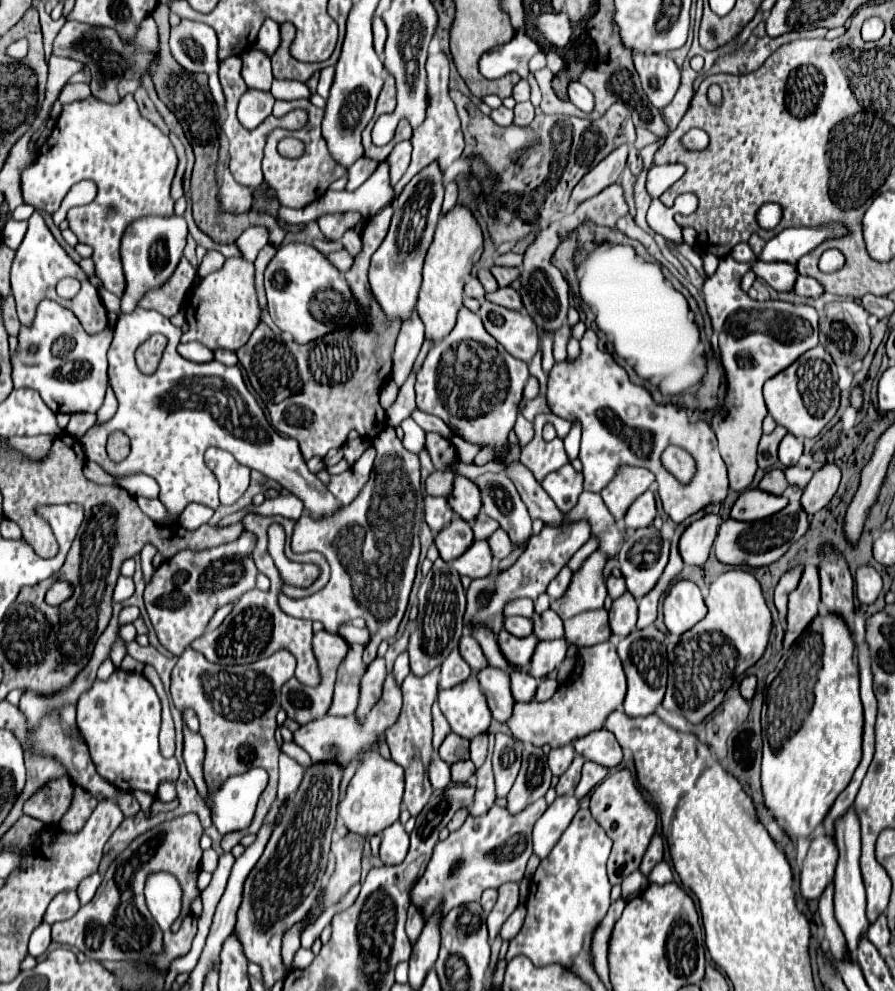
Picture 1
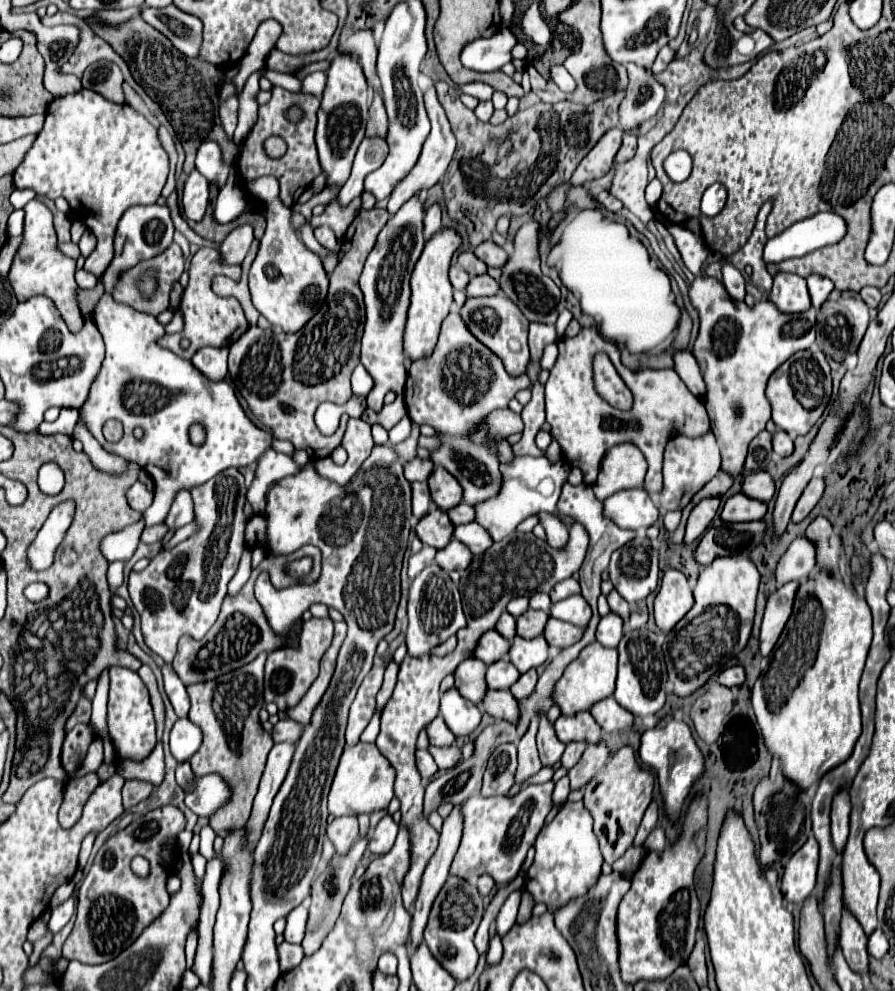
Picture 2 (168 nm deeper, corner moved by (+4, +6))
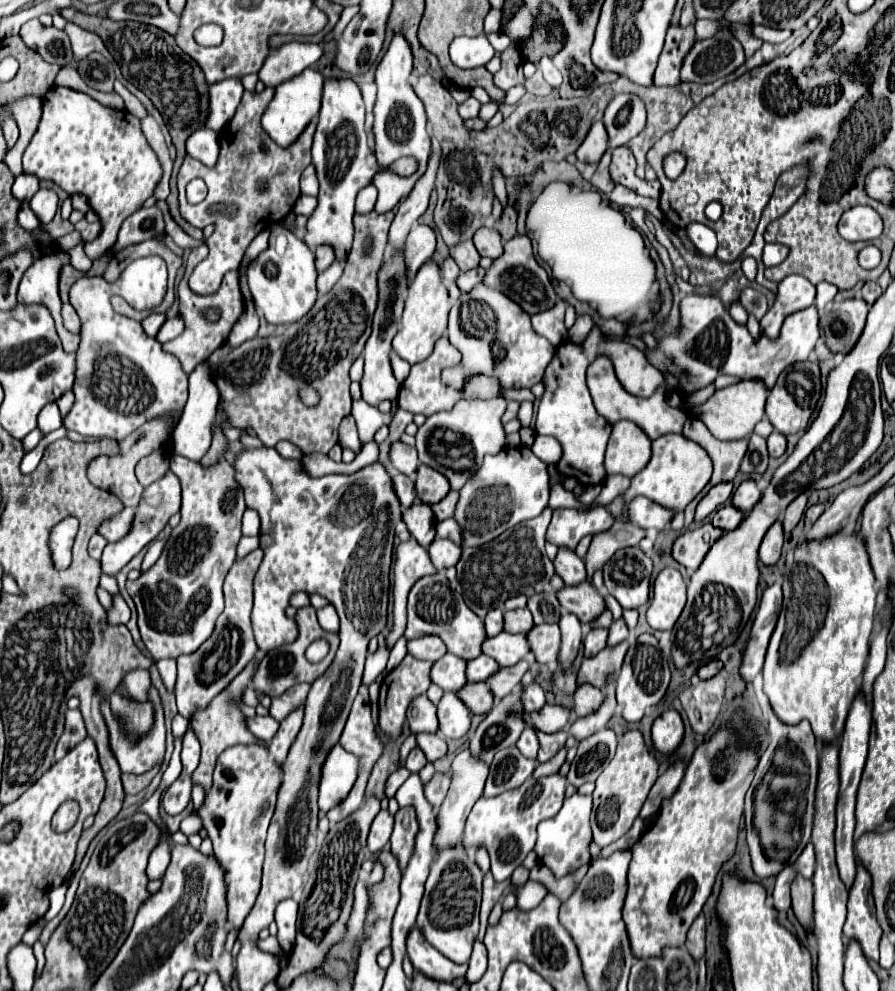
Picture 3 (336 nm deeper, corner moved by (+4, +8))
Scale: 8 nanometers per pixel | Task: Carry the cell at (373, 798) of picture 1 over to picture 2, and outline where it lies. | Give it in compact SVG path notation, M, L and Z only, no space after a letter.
M357 743L355 747L345 747L329 791L329 803L327 803L329 813L333 817L343 817L343 815L361 815L387 809L389 801L395 797L393 781L395 771L391 769L389 761L379 753L377 745Z

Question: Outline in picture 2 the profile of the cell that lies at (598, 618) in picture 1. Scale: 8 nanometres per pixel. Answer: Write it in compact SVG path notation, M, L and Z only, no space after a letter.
M549 617L547 625L545 625L545 631L543 631L543 637L551 647L565 649L565 647L575 645L583 637L583 629L573 627L571 623Z

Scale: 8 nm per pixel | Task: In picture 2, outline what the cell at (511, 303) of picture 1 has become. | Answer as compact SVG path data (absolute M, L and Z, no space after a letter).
M477 275L477 277L471 277L465 293L467 293L467 297L495 295L495 293L499 293L499 283L495 279L491 279L489 275Z

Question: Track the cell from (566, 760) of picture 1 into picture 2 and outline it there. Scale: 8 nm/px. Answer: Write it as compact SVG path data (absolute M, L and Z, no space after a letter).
M547 713L539 717L539 731L537 731L537 749L543 765L555 765L561 761L561 755L565 751L565 743L557 739L553 733L553 725L547 719Z

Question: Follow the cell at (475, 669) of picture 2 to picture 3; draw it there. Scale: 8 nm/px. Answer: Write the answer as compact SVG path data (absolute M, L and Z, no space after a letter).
M447 653L439 661L435 661L435 665L431 669L431 681L437 683L443 691L459 693L467 685L465 669L467 669L465 659L453 657L451 653Z

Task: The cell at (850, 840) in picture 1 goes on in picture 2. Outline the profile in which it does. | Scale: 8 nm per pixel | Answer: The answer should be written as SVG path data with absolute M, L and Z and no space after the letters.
M843 909L841 917L841 949L845 961L857 973L869 973L869 953L867 953L867 935L863 933L857 919Z

